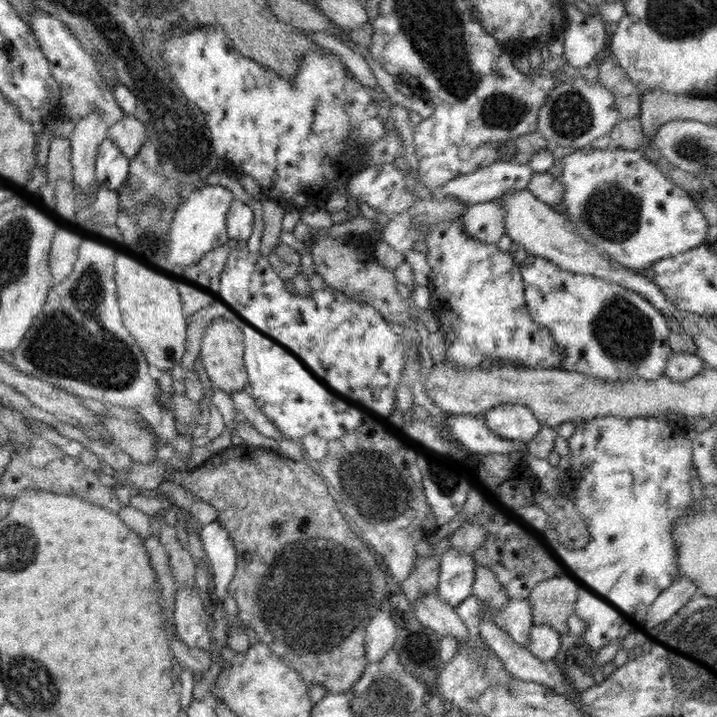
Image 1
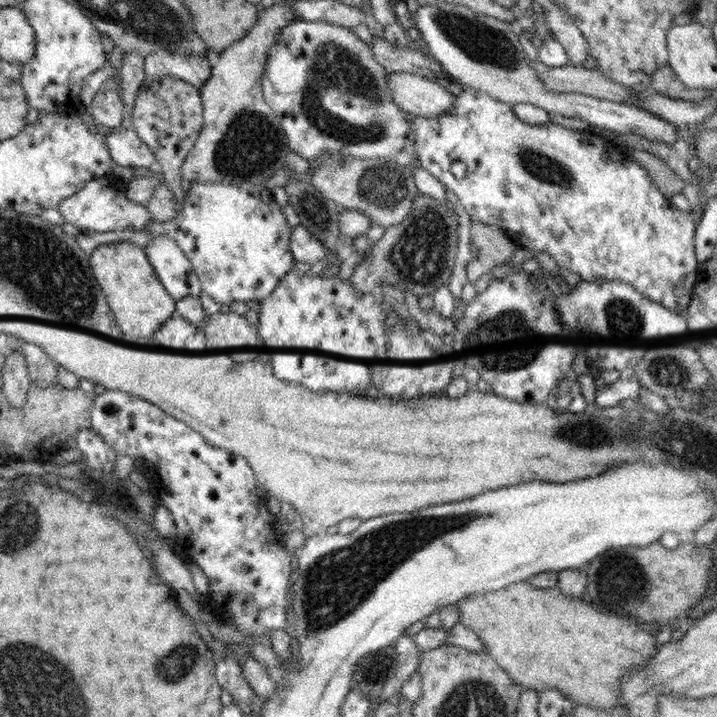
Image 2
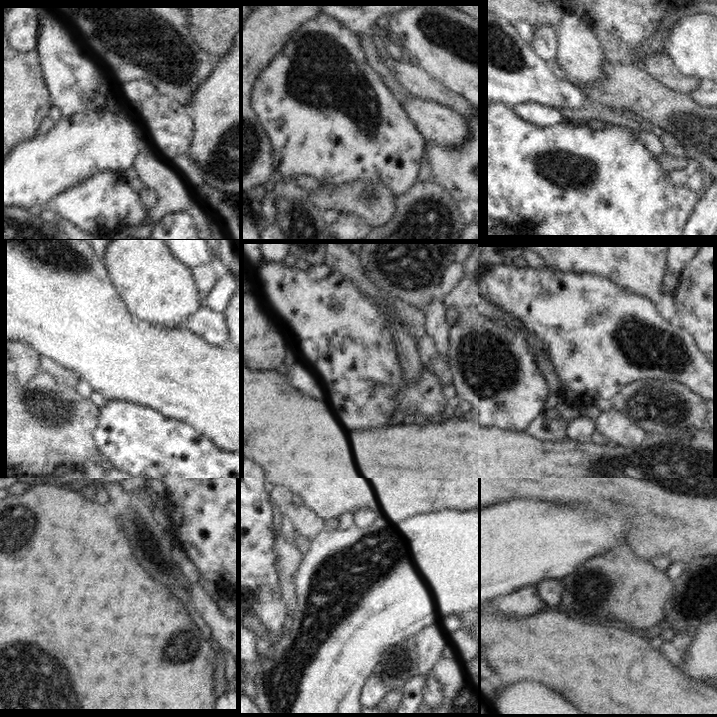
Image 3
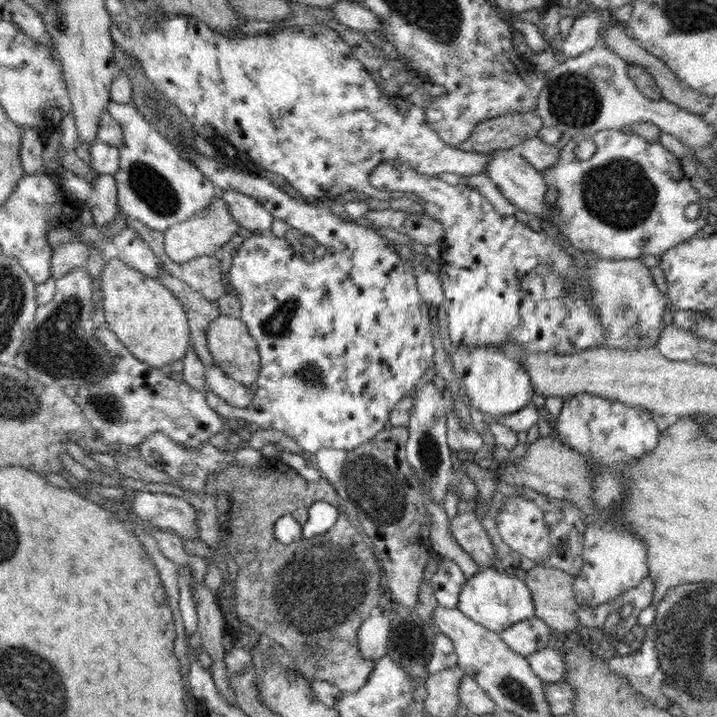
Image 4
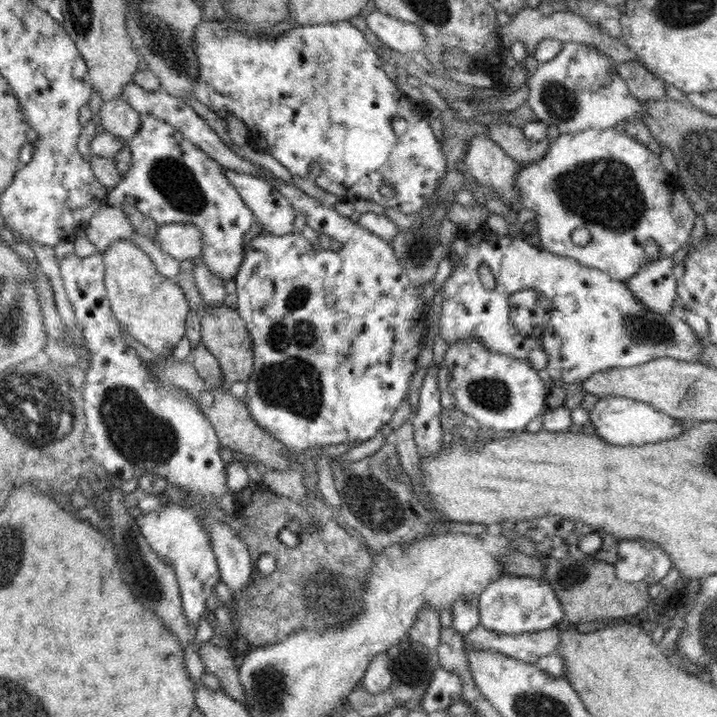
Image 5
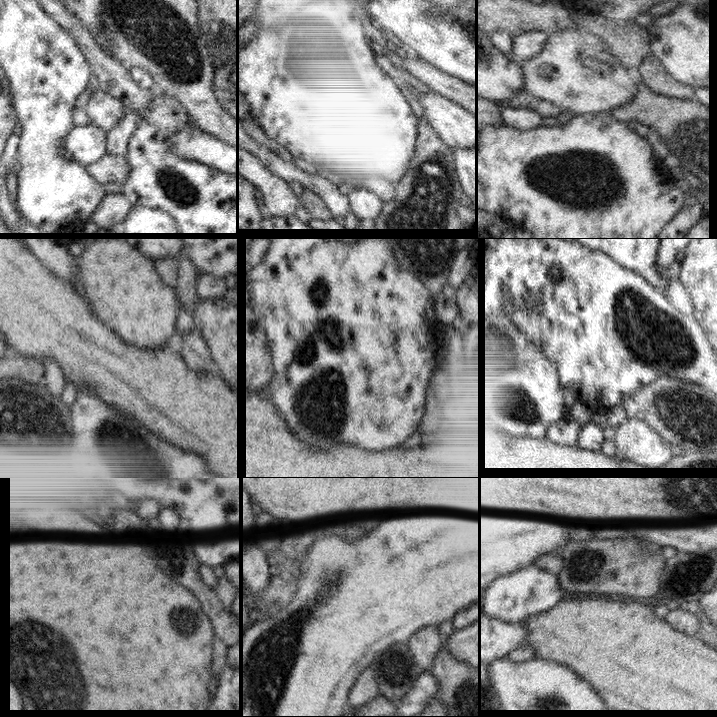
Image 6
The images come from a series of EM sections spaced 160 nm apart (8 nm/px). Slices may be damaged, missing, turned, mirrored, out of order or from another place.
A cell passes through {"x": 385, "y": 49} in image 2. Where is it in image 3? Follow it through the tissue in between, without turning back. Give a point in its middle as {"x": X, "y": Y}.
{"x": 413, "y": 77}

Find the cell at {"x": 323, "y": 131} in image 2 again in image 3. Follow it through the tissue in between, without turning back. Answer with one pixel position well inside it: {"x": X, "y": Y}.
{"x": 329, "y": 114}

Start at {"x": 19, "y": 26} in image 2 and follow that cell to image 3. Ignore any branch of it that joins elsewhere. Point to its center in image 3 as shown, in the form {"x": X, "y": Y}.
{"x": 20, "y": 24}

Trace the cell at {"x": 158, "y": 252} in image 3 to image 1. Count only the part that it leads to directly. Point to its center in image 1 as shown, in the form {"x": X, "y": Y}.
{"x": 151, "y": 308}

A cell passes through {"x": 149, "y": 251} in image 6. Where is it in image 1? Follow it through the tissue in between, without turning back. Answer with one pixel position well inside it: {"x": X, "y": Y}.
{"x": 201, "y": 225}

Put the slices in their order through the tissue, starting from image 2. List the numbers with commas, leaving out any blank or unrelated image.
2, 3, 6, 5, 4, 1

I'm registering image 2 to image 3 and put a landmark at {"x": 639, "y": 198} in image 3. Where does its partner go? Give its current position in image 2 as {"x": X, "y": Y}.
{"x": 635, "y": 213}

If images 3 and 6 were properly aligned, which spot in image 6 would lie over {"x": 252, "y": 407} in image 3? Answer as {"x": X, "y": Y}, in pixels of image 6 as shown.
{"x": 252, "y": 430}

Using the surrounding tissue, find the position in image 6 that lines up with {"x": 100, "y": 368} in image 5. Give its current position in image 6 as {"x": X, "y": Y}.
{"x": 86, "y": 380}

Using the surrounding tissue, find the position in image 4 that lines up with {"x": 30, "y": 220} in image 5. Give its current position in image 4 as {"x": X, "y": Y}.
{"x": 28, "y": 233}

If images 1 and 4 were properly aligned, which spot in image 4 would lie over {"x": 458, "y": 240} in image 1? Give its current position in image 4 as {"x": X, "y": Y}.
{"x": 473, "y": 212}

